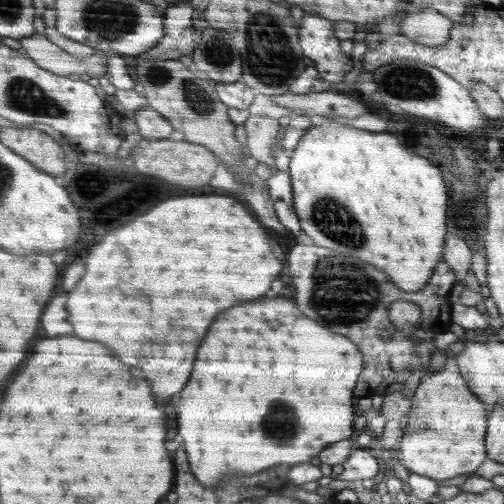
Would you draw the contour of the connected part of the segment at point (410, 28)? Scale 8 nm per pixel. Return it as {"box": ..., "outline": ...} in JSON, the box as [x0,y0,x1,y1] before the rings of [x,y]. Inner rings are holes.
{"box":[398,7,453,47],"outline":[[[422,7],[416,12],[404,13],[398,22],[402,35],[427,47],[436,47],[450,39],[453,22],[447,16],[430,7]]]}

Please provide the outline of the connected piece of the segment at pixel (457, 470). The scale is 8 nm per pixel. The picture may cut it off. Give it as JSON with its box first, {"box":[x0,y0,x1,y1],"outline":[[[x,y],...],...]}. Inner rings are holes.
{"box":[399,357,490,481],"outline":[[[453,357],[447,360],[442,370],[425,373],[411,402],[412,410],[399,450],[400,459],[410,473],[422,474],[436,481],[444,480],[474,472],[486,460],[484,436],[487,436],[486,418],[490,406],[471,391]]]}

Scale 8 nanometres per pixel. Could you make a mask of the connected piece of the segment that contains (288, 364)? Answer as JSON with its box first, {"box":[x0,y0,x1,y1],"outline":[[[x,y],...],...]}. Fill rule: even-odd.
{"box":[178,296,362,484],"outline":[[[280,296],[262,298],[222,312],[212,326],[212,332],[208,332],[208,340],[202,344],[192,384],[182,392],[182,402],[178,406],[180,436],[186,440],[192,470],[204,484],[218,484],[226,480],[220,476],[232,472],[244,476],[274,464],[308,463],[323,452],[324,447],[350,439],[354,432],[352,390],[360,370],[362,356],[358,347],[348,338],[334,334],[304,316],[294,300]],[[224,438],[230,438],[232,444],[222,446],[240,448],[200,448],[220,446],[218,442],[224,442]]]}

